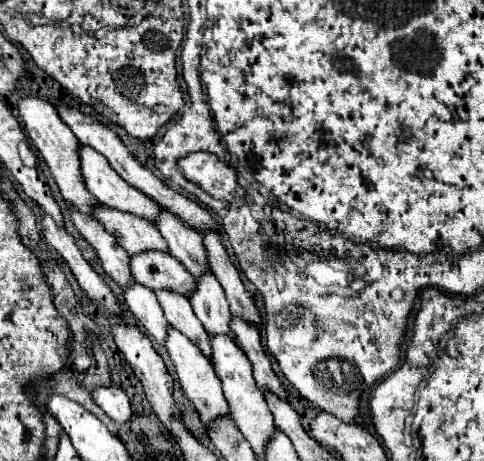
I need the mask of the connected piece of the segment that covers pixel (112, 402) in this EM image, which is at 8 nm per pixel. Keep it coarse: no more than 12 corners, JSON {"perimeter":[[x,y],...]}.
{"perimeter":[[95,388],[93,400],[117,424],[133,418],[123,388]]}

